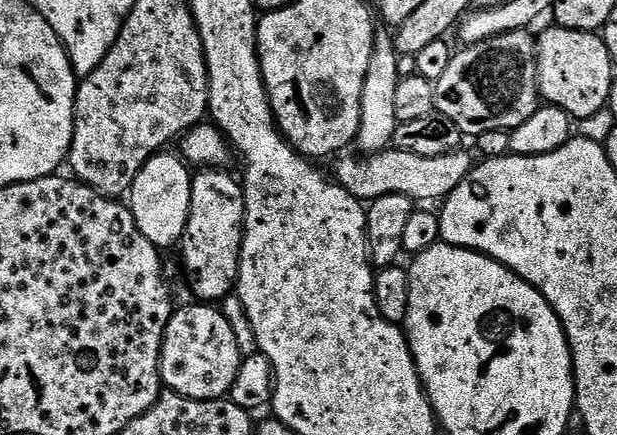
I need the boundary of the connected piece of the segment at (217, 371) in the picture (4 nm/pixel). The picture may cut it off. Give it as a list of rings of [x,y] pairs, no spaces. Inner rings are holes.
[[[195,305],[199,307],[183,307],[172,314],[169,325],[165,329],[165,337],[161,345],[159,358],[159,378],[168,392],[186,399],[222,399],[230,396],[233,381],[237,381],[239,366],[244,361],[241,349],[237,349],[237,337],[233,337],[233,329],[229,321],[225,321],[222,310],[215,305]]]

